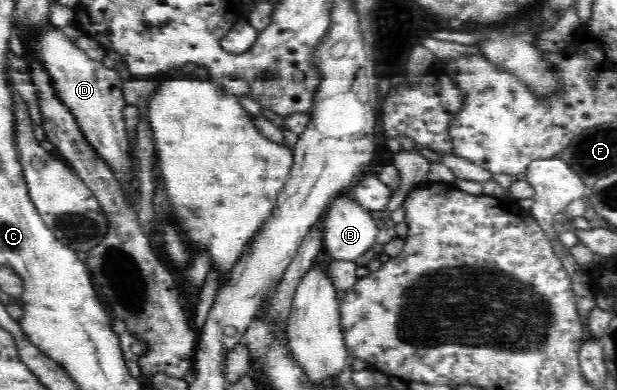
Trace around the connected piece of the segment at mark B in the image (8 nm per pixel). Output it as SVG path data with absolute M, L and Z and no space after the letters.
M339 193L331 199L327 210L323 212L321 222L323 247L330 255L330 259L355 262L372 248L378 237L377 224L372 219L371 213L358 206L358 203L346 197L344 193Z

